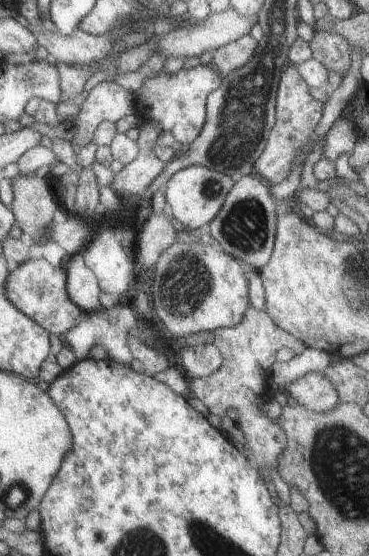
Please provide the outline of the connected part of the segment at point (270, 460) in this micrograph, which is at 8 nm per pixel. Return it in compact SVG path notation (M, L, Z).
M252 306L246 309L241 323L228 328L218 328L212 333L212 345L222 353L222 366L219 371L207 377L193 378L189 384L191 397L216 395L212 403L216 403L218 399L222 407L234 407L238 411L235 422L243 436L241 442L245 451L244 457L258 470L262 479L267 476L271 478L269 467L275 467L278 472L278 457L286 449L288 439L282 427L276 420L270 419L262 407L271 399L268 382L270 367L276 362L278 350L288 348L296 354L302 354L307 346L278 327L265 312Z

